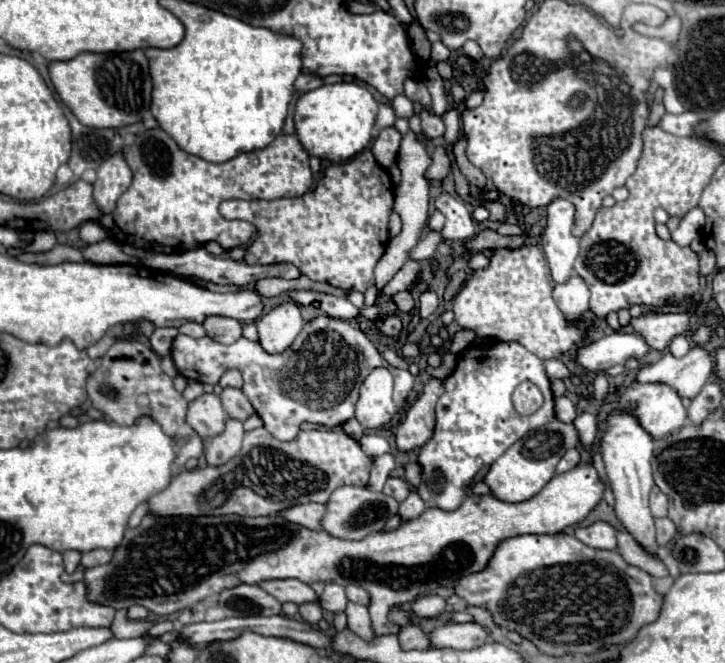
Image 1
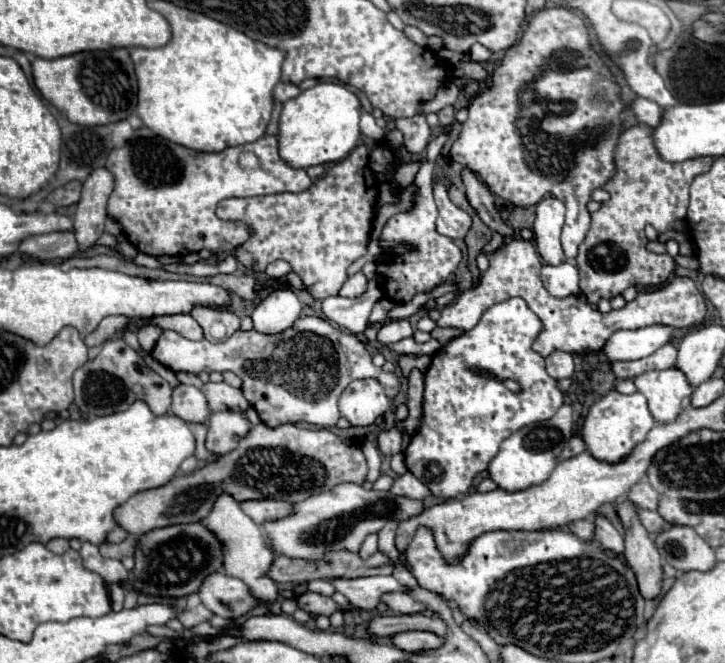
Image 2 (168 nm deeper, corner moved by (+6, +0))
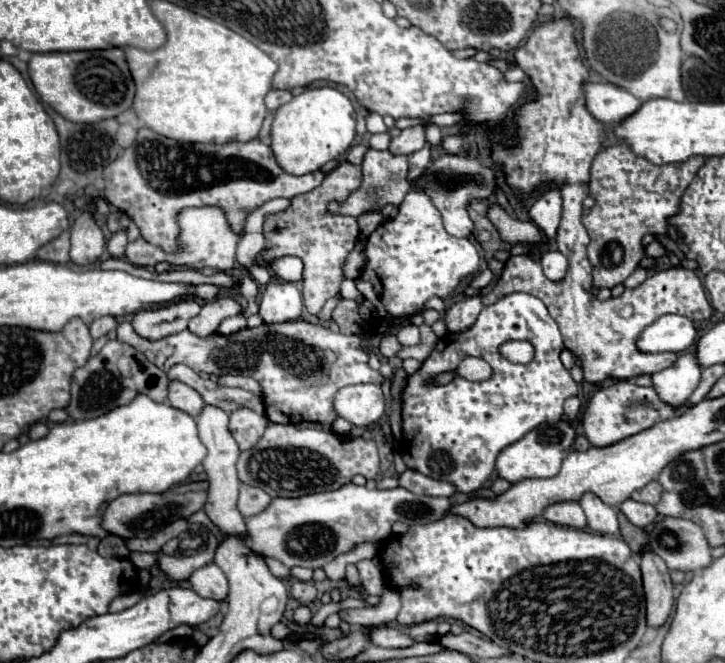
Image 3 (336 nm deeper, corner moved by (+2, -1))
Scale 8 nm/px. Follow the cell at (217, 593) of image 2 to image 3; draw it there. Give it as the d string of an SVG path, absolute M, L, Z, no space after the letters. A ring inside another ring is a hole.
M208 563L200 569L196 569L190 575L190 585L192 589L208 599L216 599L216 601L224 601L228 597L228 581L226 575L222 573L222 569L214 563Z

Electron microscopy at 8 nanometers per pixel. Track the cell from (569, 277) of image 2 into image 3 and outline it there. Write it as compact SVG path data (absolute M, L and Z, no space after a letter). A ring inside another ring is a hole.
M546 251L540 259L542 263L542 269L544 269L544 275L552 281L560 281L564 275L566 275L566 269L568 269L568 261L566 257L560 253L560 251Z

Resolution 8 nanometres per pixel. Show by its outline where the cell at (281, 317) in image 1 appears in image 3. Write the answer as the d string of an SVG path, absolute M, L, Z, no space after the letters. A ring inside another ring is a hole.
M272 281L264 287L260 297L260 317L264 323L294 321L302 313L302 293L298 285L288 281Z

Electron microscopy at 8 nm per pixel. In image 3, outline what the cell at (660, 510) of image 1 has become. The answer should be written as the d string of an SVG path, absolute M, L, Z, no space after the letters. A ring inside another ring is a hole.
M650 481L646 487L638 489L632 493L632 499L636 501L642 501L642 503L648 503L648 505L656 505L660 501L660 495L662 495L662 487L658 481Z

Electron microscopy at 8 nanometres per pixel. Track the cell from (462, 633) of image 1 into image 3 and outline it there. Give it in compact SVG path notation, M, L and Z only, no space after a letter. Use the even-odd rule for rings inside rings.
M392 625L372 627L368 631L368 639L372 645L378 645L378 647L410 647L410 645L414 645L414 641L406 633L402 633L398 627L392 627Z

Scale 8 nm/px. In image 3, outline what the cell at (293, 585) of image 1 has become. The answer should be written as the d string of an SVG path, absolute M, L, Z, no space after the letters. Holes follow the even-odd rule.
M386 589L380 597L380 603L374 607L346 609L340 611L340 617L352 627L382 627L396 621L400 611L400 593L396 589Z

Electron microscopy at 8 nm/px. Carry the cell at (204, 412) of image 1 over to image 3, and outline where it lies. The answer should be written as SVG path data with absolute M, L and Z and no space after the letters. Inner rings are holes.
M172 381L168 385L168 403L176 409L182 409L190 415L198 415L202 411L202 397L198 391L194 391L192 387L188 387L186 383L180 381Z

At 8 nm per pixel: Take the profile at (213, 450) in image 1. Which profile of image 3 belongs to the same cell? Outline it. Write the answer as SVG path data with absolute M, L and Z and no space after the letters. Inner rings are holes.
M248 407L230 413L230 431L242 451L252 449L260 441L264 429L266 429L266 419Z

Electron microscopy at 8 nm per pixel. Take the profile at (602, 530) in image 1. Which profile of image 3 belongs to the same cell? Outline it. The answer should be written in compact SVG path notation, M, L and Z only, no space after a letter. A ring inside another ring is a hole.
M562 501L562 503L552 503L544 509L544 519L556 525L568 525L574 529L584 529L586 527L586 515L582 513L582 507L576 501Z

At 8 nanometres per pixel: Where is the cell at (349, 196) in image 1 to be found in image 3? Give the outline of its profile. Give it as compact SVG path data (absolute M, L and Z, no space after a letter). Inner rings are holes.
M344 161L326 175L324 183L318 189L294 197L292 205L286 211L266 215L264 237L270 243L270 247L262 251L262 257L272 261L284 255L296 255L304 261L302 297L304 297L304 305L308 313L312 315L316 315L328 299L338 295L340 283L344 281L342 263L348 257L348 253L354 249L358 241L358 233L360 233L354 217L326 213L326 205L330 201L344 201L354 189L358 189L360 183L362 183L360 167Z

